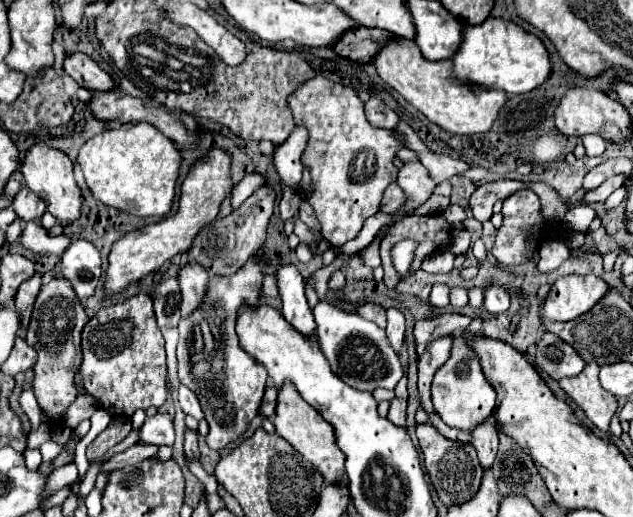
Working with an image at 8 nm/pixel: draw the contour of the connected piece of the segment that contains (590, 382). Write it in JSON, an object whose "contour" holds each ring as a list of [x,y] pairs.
{"contour":[[[587,363],[577,377],[561,379],[559,387],[585,411],[591,423],[609,431],[609,421],[617,411],[617,399],[599,385],[599,365]]]}

